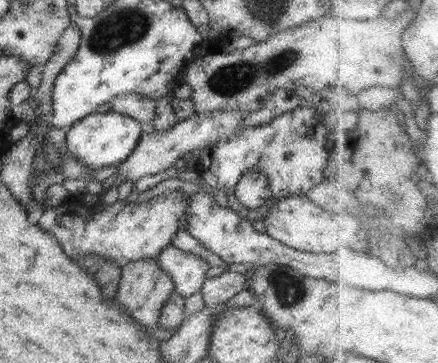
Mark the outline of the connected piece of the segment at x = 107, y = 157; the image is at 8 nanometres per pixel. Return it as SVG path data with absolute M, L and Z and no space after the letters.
M112 111L91 113L69 126L65 132L67 151L73 153L82 165L96 170L124 161L143 134L142 122Z

